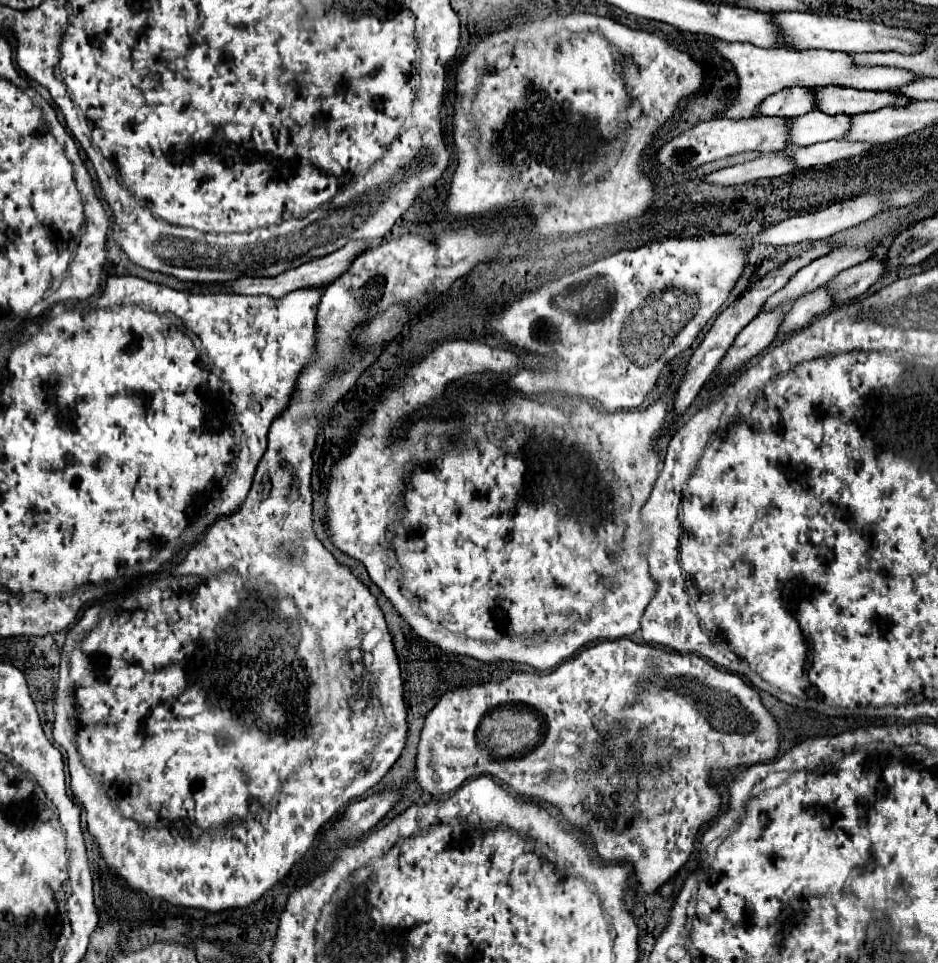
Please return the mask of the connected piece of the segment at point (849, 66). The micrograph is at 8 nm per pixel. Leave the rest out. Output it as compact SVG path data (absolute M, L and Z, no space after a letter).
M713 40L713 46L723 54L723 58L727 58L739 76L739 94L735 98L735 102L729 106L729 110L725 112L725 118L749 118L753 116L753 110L763 102L763 98L767 98L769 94L775 94L777 90L785 90L789 86L829 86L829 84L805 84L805 82L855 82L855 84L837 84L837 86L853 86L857 90L899 90L905 84L913 82L913 80L921 80L917 78L917 74L909 74L909 70L901 70L901 68L891 68L891 66L857 66L857 62L853 62L853 58L849 54L843 52L829 52L829 50L765 50L765 48L757 48L753 44L739 44L739 42L721 42L721 40Z

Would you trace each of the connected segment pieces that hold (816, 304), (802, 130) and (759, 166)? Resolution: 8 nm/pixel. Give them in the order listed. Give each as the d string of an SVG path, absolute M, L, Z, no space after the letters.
M821 286L821 290L815 290L813 294L805 294L805 298L797 298L797 302L793 302L791 306L791 312L785 316L777 338L781 340L785 334L805 328L815 316L823 314L831 306L833 306L833 296L827 286Z
M821 110L803 114L791 122L791 142L797 146L811 146L827 140L841 140L849 134L851 116L829 116Z
M771 152L771 154L759 156L751 162L717 170L717 172L705 176L705 182L719 184L719 186L735 186L735 184L759 180L759 178L791 174L793 170L797 170L797 166L793 166L793 162L789 162L789 158L781 158L779 152Z

